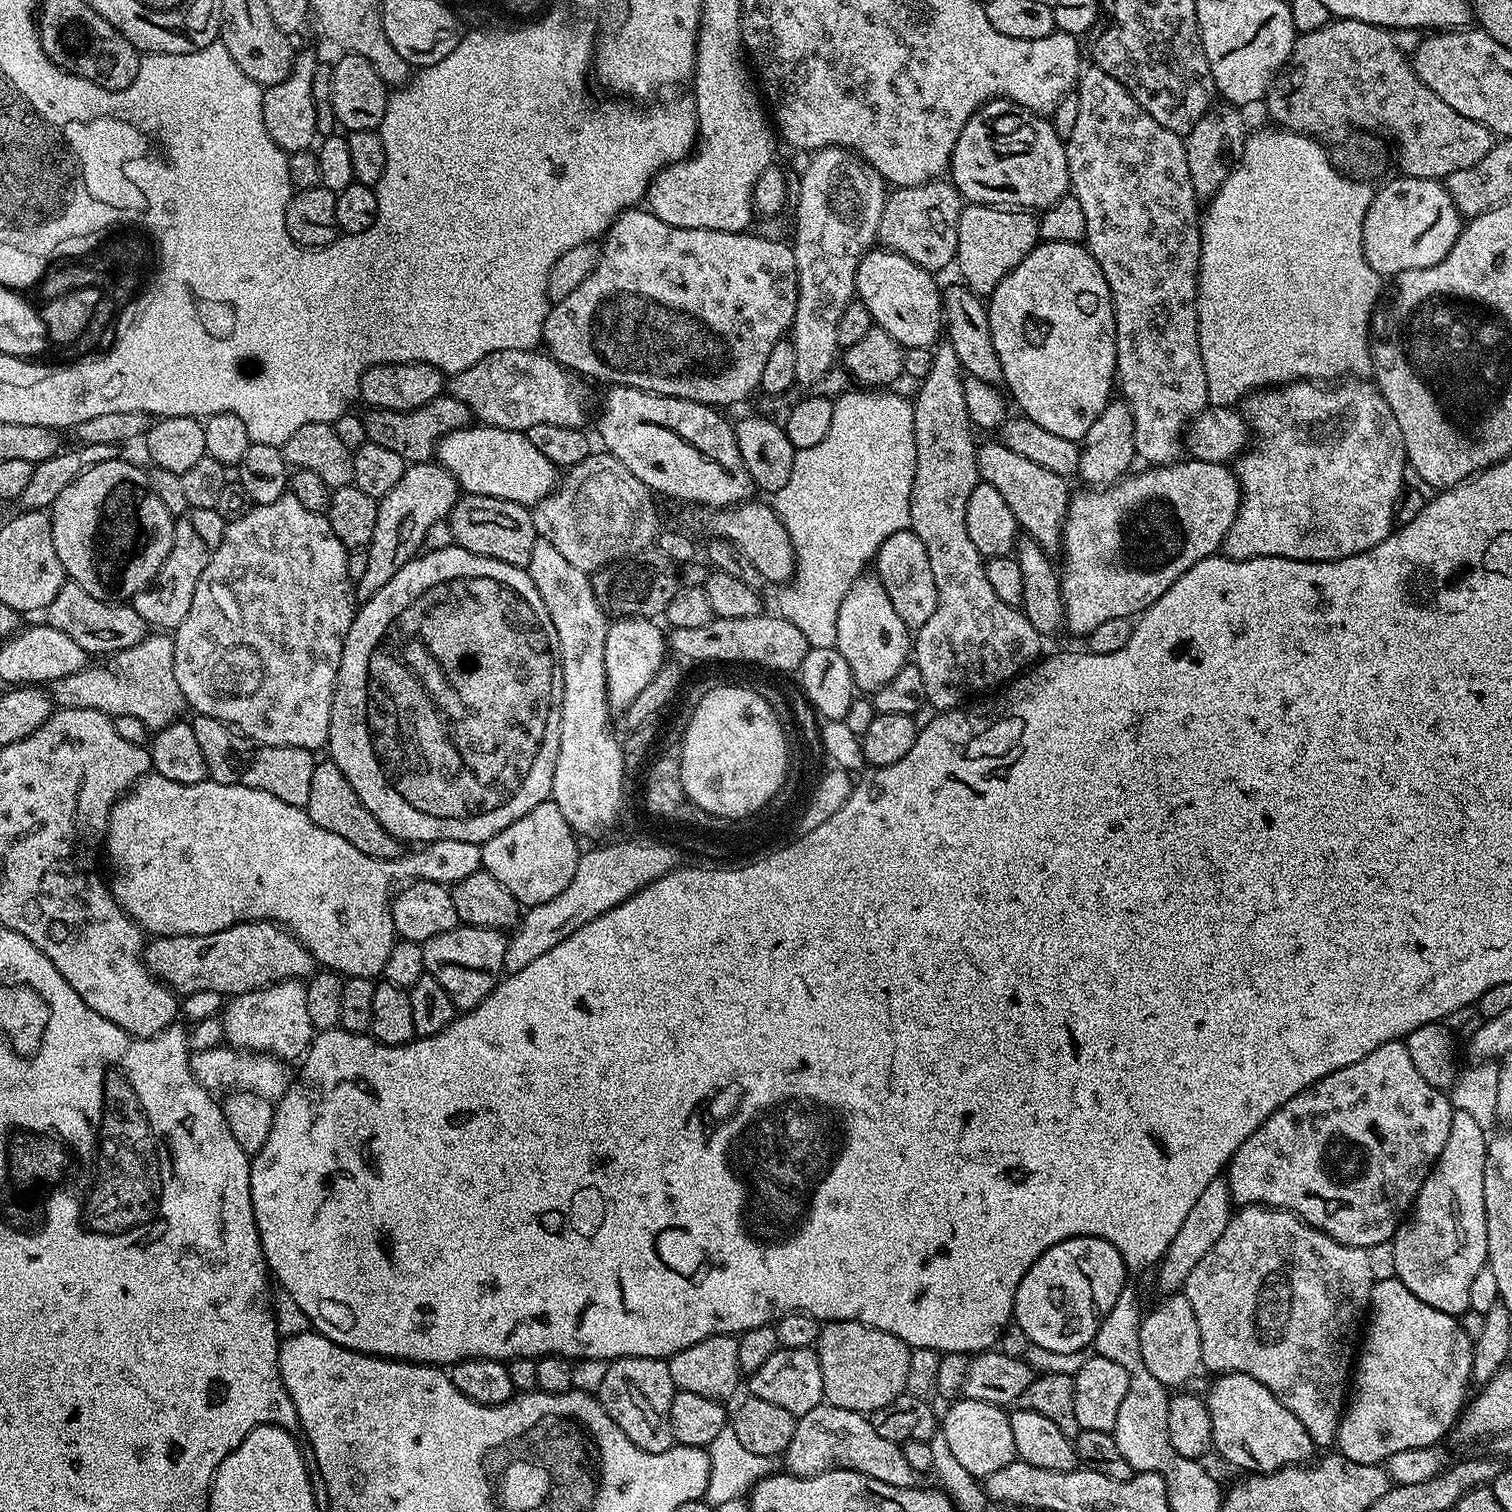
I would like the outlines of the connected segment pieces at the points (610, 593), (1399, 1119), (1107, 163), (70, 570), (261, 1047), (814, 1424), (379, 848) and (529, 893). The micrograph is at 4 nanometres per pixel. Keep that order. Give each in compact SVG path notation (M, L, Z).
M649 550L599 569L592 576L592 589L601 608L613 617L656 618L670 606L670 598L685 587L686 580L680 572L683 572L681 565L666 558L659 550Z
M1405 1041L1386 1042L1382 1046L1378 1046L1378 1050L1374 1050L1374 1054L1366 1054L1366 1058L1362 1058L1362 1062L1354 1062L1354 1066L1342 1066L1342 1070L1334 1070L1334 1074L1322 1078L1318 1083L1310 1085L1294 1098L1290 1098L1290 1102L1286 1102L1281 1108L1274 1110L1274 1114L1270 1114L1270 1118L1266 1118L1266 1122L1262 1122L1262 1126L1258 1126L1258 1130L1254 1130L1254 1134L1250 1134L1250 1138L1246 1138L1246 1142L1242 1142L1242 1146L1238 1146L1238 1150L1232 1155L1226 1169L1226 1179L1228 1189L1232 1192L1233 1205L1263 1204L1270 1208L1282 1208L1286 1212L1299 1216L1311 1228L1322 1230L1327 1236L1333 1236L1346 1246L1375 1250L1379 1244L1387 1245L1396 1235L1404 1218L1409 1215L1412 1205L1416 1202L1416 1195L1424 1185L1424 1180L1432 1171L1432 1166L1437 1158L1442 1154L1442 1146L1446 1146L1453 1111L1451 1099L1441 1089L1435 1088L1426 1082L1421 1074L1418 1074L1418 1069L1414 1066L1413 1059L1410 1058L1410 1050L1407 1049Z
M1095 66L1085 67L1081 71L1078 87L1074 95L1078 98L1078 118L1074 122L1074 134L1066 138L1068 149L1068 182L1071 195L1078 198L1083 212L1086 214L1086 234L1084 240L1092 257L1098 262L1102 274L1112 291L1112 306L1116 309L1116 374L1118 392L1130 406L1130 414L1134 418L1134 446L1137 457L1148 466L1175 464L1182 456L1182 437L1188 423L1197 414L1209 407L1208 387L1206 386L1206 366L1200 357L1200 331L1196 317L1196 293L1200 275L1200 225L1201 213L1196 213L1198 197L1190 182L1190 166L1186 166L1186 150L1181 137L1171 133L1151 117L1150 113L1138 104L1131 96L1130 90L1118 82L1110 74Z
M123 458L98 462L98 466L90 466L82 475L74 478L70 486L66 486L66 490L62 490L62 494L58 494L58 498L52 503L50 515L54 550L58 550L58 558L67 579L82 586L86 594L94 594L94 598L99 600L131 601L133 596L156 579L174 542L176 522L170 510L166 510L166 506L162 506L162 498L154 494L145 469L127 464Z
M303 979L280 980L255 992L231 997L222 1012L224 1037L231 1047L246 1052L271 1054L285 1062L303 1057L312 1043L314 1029L306 1010L306 984Z
M827 1402L814 1406L814 1410L797 1419L794 1438L790 1438L790 1446L782 1454L783 1460L788 1467L785 1469L793 1476L817 1476L830 1470L854 1470L899 1488L914 1488L918 1484L918 1474L914 1466L906 1462L901 1445L882 1438L865 1413L842 1410Z
M321 759L314 766L306 811L315 824L322 826L322 830L330 830L330 834L338 834L338 838L346 838L350 846L362 850L362 854L370 858L397 860L402 855L401 841L383 828L378 818L374 818L374 814L366 810L366 806L362 806L358 794L354 794L354 786L346 782L342 770L338 770L338 766L332 763L331 759Z
M549 798L543 800L538 806L534 806L534 810L530 810L530 814L522 814L522 818L518 818L518 822L506 826L506 830L485 840L480 850L480 862L483 871L498 878L498 882L502 882L502 886L506 886L506 890L520 906L531 906L550 902L550 898L558 898L558 894L562 894L562 890L566 890L566 886L570 886L570 878L574 878L574 870L582 855L582 848L579 848L576 843L578 843L576 833L566 822L566 818L562 818L562 810L558 810L556 803Z

